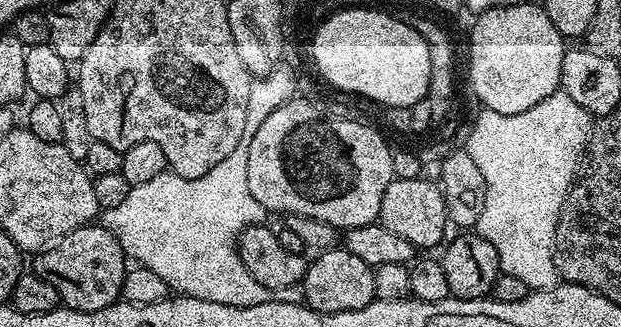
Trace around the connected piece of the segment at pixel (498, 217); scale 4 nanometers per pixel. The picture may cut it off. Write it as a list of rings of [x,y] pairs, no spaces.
[[[563,91],[552,93],[543,99],[543,103],[535,103],[535,107],[515,115],[503,115],[486,108],[480,112],[473,121],[473,130],[467,142],[471,159],[475,159],[485,180],[485,202],[475,226],[476,232],[495,249],[501,273],[515,275],[515,279],[527,283],[531,291],[554,289],[559,283],[553,258],[555,227],[565,196],[569,194],[569,186],[573,184],[585,156],[585,145],[589,142],[591,128],[589,113],[583,111],[583,107],[579,107],[579,103],[575,103],[575,99]]]

